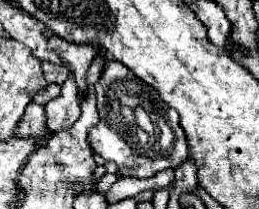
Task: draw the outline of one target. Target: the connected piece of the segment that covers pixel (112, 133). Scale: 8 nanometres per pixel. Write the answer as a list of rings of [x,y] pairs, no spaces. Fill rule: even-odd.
[[[116,60],[106,62],[104,74],[96,84],[96,94],[100,122],[90,130],[90,144],[104,160],[116,162],[122,176],[150,178],[158,170],[176,168],[186,158],[188,142],[180,126],[178,112],[124,64]],[[116,142],[120,146],[116,146]]]

